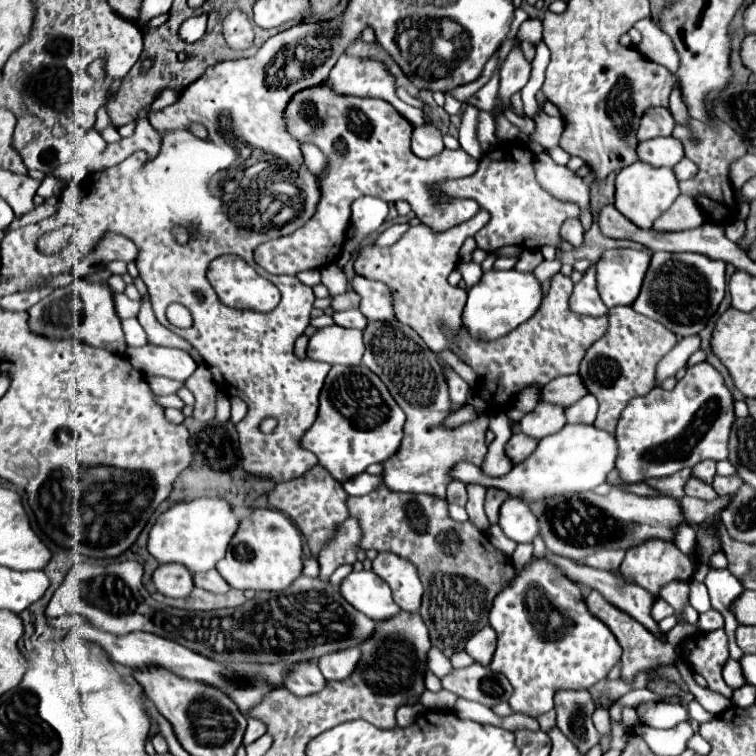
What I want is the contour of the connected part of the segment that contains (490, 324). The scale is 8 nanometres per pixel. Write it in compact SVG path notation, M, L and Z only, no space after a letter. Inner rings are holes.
M490 270L482 276L482 280L470 288L468 302L462 312L462 322L468 326L470 334L478 340L494 340L500 338L526 320L530 320L544 300L542 284L532 272L518 270Z

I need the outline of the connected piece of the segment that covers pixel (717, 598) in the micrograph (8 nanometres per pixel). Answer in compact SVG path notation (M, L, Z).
M710 570L710 574L706 576L706 588L710 592L710 600L712 600L712 608L718 610L724 620L726 620L726 634L728 634L729 656L739 661L744 653L737 646L735 640L735 630L740 626L736 616L732 614L732 604L734 600L744 592L742 584L738 582L738 578L734 578L728 570Z

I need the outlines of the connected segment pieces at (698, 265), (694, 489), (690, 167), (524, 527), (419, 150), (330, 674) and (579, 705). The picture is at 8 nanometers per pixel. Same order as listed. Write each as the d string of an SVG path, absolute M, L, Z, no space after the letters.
M656 252L646 272L642 292L632 308L642 316L648 316L664 324L676 336L692 336L698 334L718 310L718 304L722 302L724 296L724 286L726 286L726 262L712 260L704 254L694 252L686 254Z
M690 478L686 482L686 486L684 486L684 492L686 492L686 496L694 496L694 498L700 498L700 500L714 500L714 498L718 498L714 488L704 484L698 478Z
M682 158L682 160L674 166L674 174L676 174L678 180L688 180L688 178L692 178L696 172L698 172L698 166L696 166L692 160L688 160L688 158Z
M508 498L500 508L500 528L514 542L532 542L538 536L538 520L518 498Z
M424 122L422 126L414 126L416 138L412 138L412 152L418 158L432 158L444 150L442 132L434 122Z
M348 648L342 652L322 656L318 660L318 666L326 680L344 680L346 676L350 676L354 664L358 664L358 656L360 648Z
M558 692L556 696L556 726L576 744L582 754L588 754L600 742L600 734L594 728L592 712L596 702L592 694L586 692Z

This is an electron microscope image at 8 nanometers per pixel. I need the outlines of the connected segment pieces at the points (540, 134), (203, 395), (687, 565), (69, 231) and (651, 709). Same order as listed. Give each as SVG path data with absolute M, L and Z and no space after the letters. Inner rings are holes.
M540 108L540 114L536 116L536 134L530 136L530 140L542 144L546 150L558 146L560 134L562 134L564 122L562 118L550 118L544 114L544 110Z
M200 364L194 372L194 376L190 376L190 380L186 380L184 384L192 394L194 394L194 412L192 418L208 422L214 420L214 410L216 410L216 384L212 380L212 374L208 370L208 366Z
M650 538L646 542L630 548L626 552L624 562L620 564L620 572L624 576L632 576L638 586L646 588L653 595L659 595L660 588L672 580L692 580L694 570L696 570L696 558L694 556L678 552L678 548L674 548L674 544L660 540L660 538L656 538L656 540Z
M64 226L60 230L54 230L54 232L48 232L44 236L40 236L38 240L38 248L40 252L46 252L46 254L54 254L58 250L62 250L68 242L70 242L70 236L76 232L76 226Z
M648 702L638 708L640 722L652 728L670 729L688 720L688 710L678 702Z

